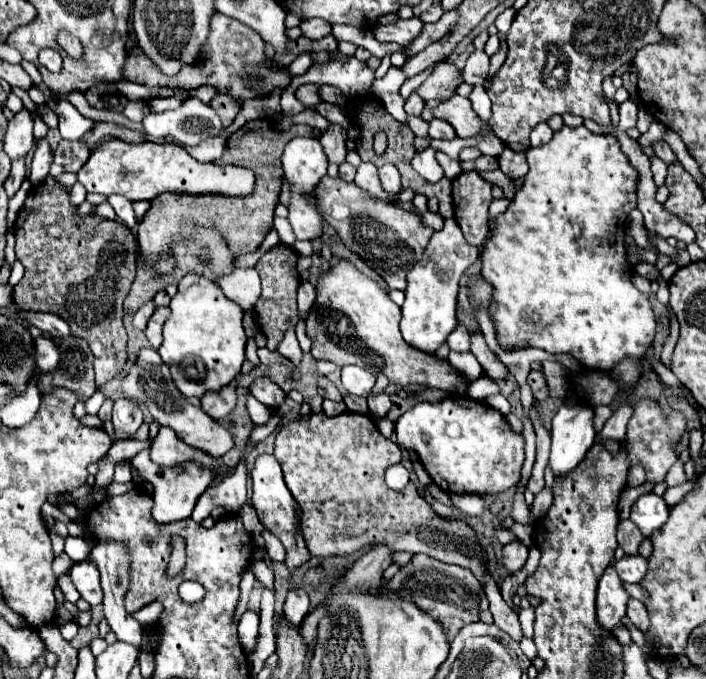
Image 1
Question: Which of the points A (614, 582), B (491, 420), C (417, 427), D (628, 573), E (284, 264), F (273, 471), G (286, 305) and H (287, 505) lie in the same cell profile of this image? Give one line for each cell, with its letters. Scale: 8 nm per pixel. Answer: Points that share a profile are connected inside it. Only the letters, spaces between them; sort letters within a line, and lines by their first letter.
A
B C
D
E G
F H

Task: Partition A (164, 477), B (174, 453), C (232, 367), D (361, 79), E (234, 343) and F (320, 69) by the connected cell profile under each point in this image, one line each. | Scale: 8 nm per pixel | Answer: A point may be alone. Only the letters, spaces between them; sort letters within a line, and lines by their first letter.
A
B
C E
D F

